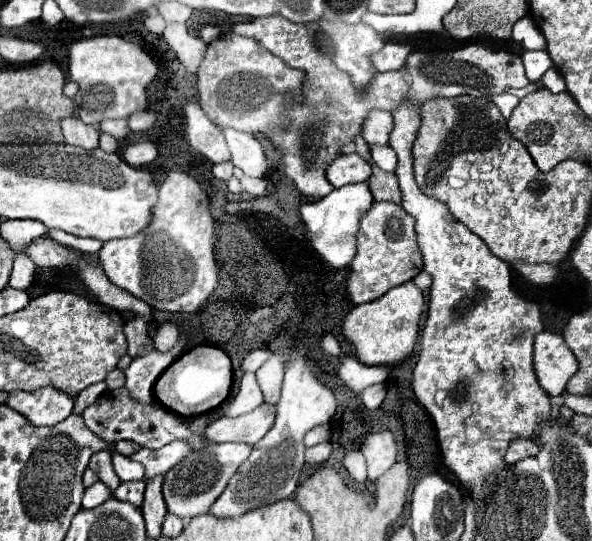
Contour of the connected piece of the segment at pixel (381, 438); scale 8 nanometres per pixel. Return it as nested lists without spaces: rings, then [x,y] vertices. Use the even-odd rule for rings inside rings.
[[[377,432],[369,434],[363,442],[361,448],[365,460],[367,460],[367,470],[369,470],[369,480],[377,480],[385,470],[389,470],[395,462],[397,448],[391,432]]]

